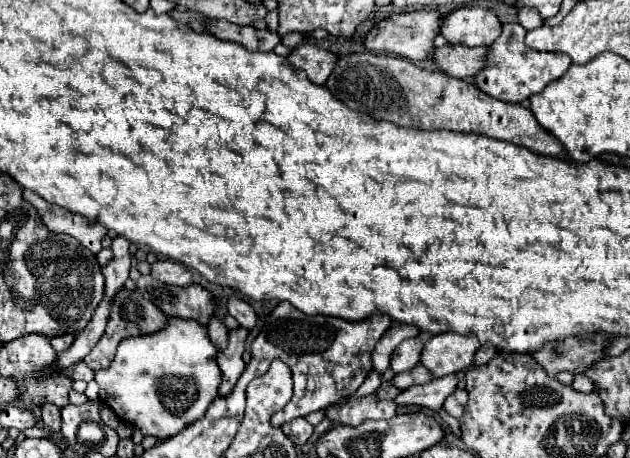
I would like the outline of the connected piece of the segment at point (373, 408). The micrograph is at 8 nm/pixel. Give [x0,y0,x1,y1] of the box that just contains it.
[326,394,396,426]

